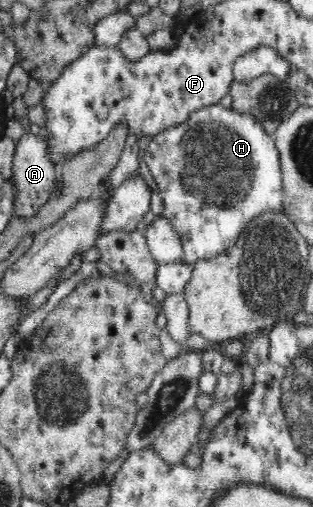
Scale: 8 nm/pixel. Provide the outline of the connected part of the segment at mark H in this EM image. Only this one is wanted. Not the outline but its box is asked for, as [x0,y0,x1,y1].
[144,104,286,266]

